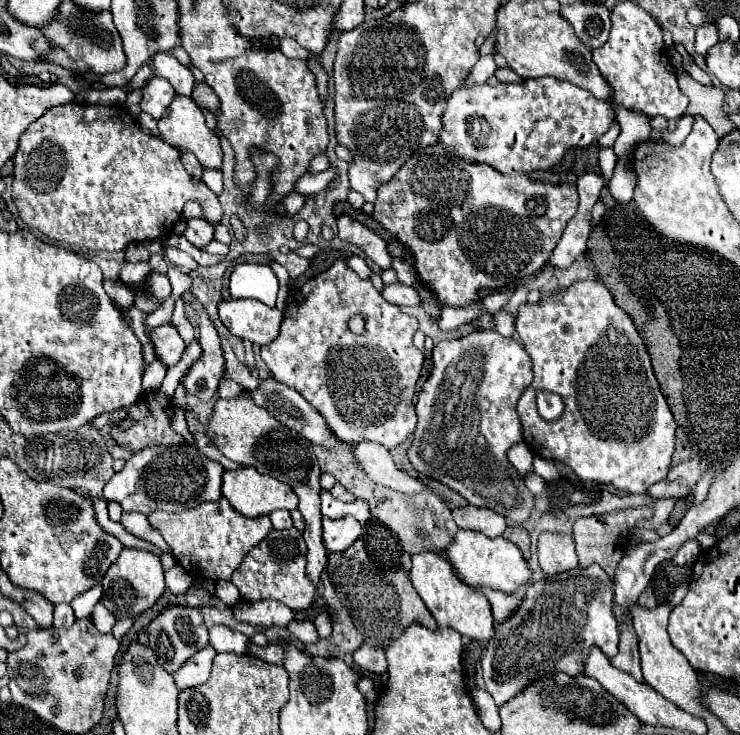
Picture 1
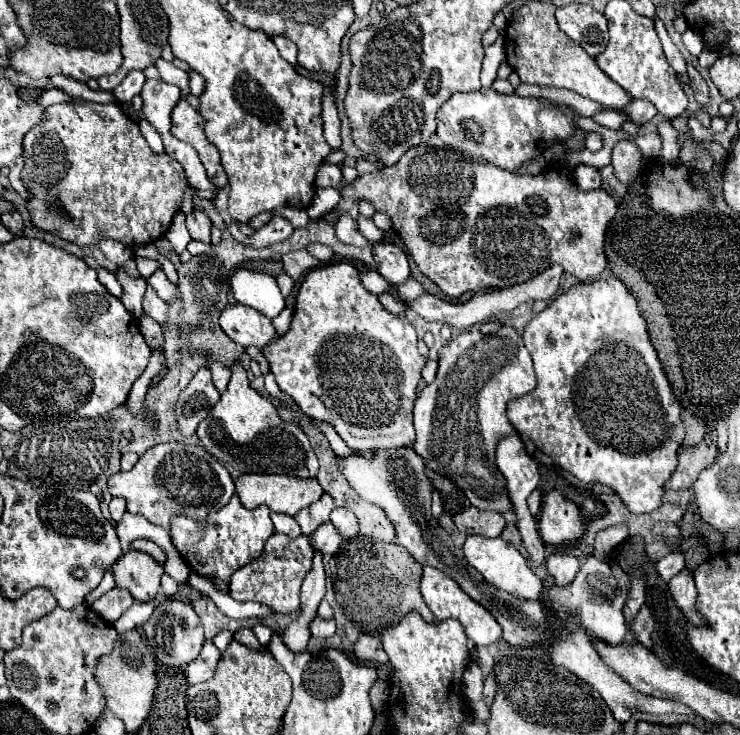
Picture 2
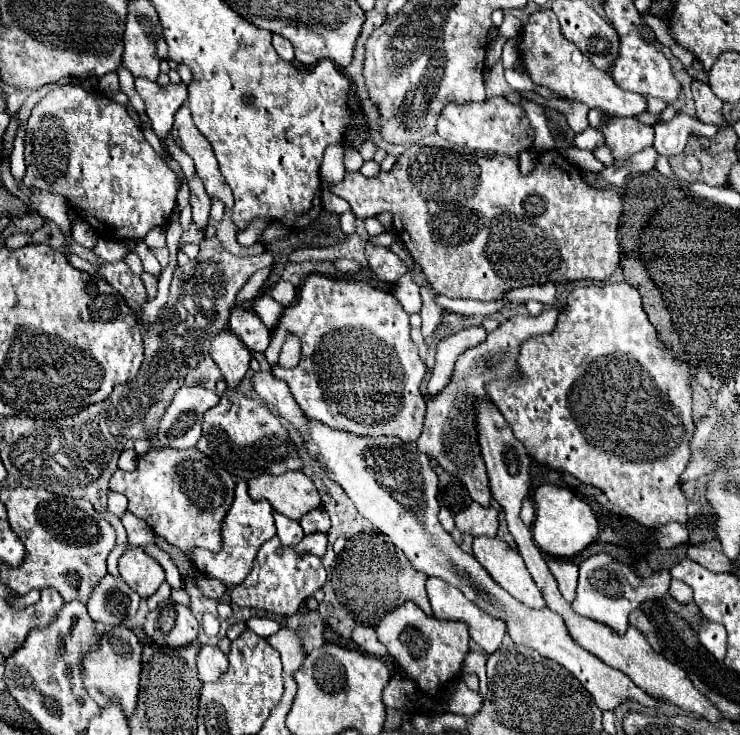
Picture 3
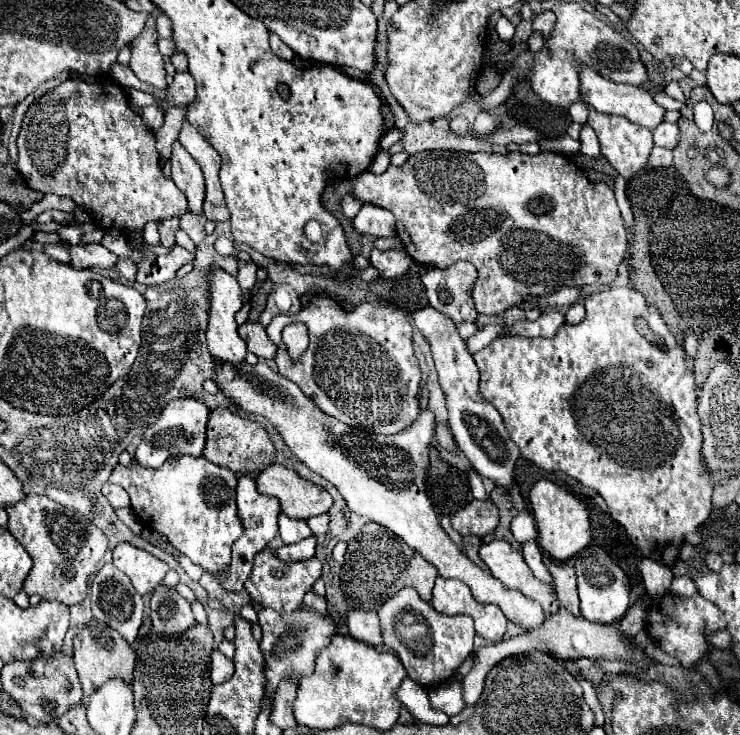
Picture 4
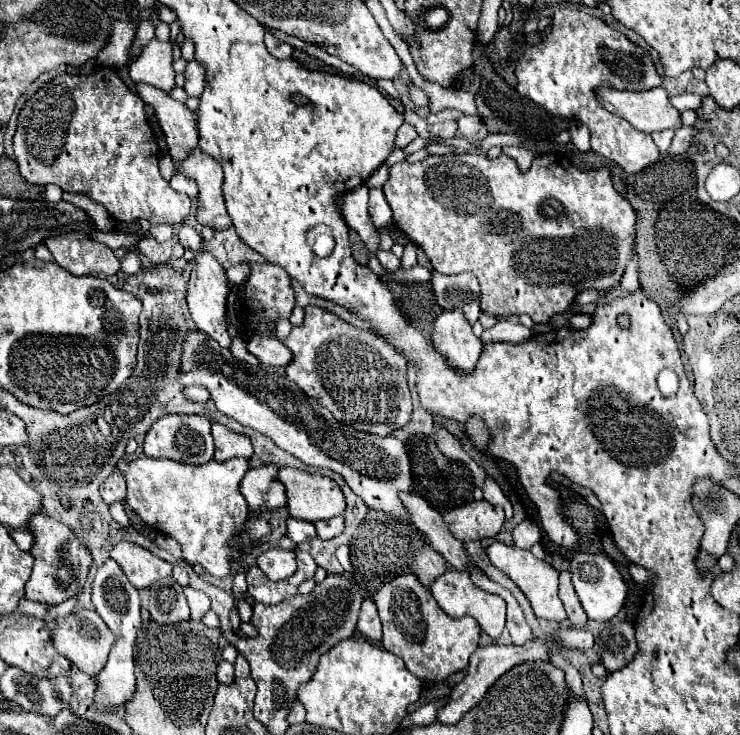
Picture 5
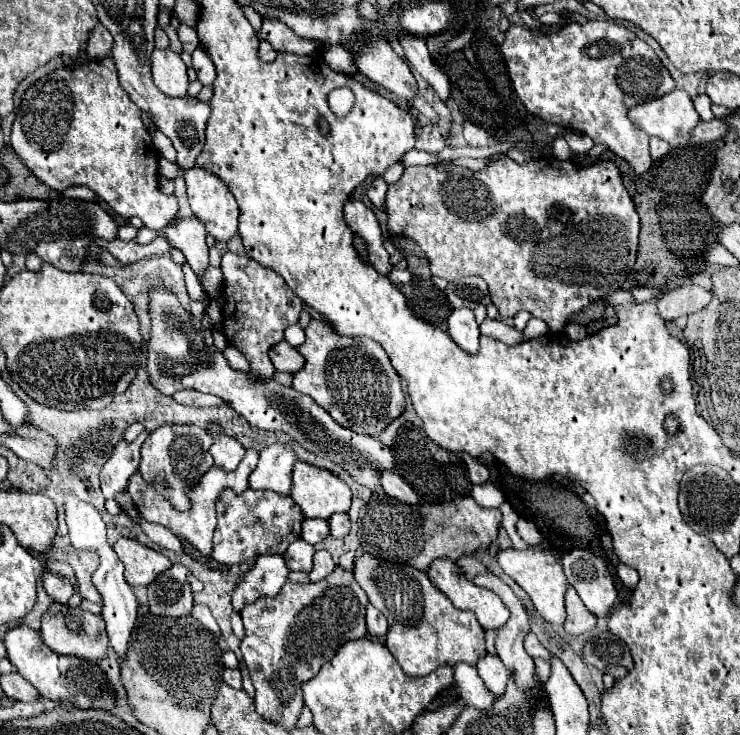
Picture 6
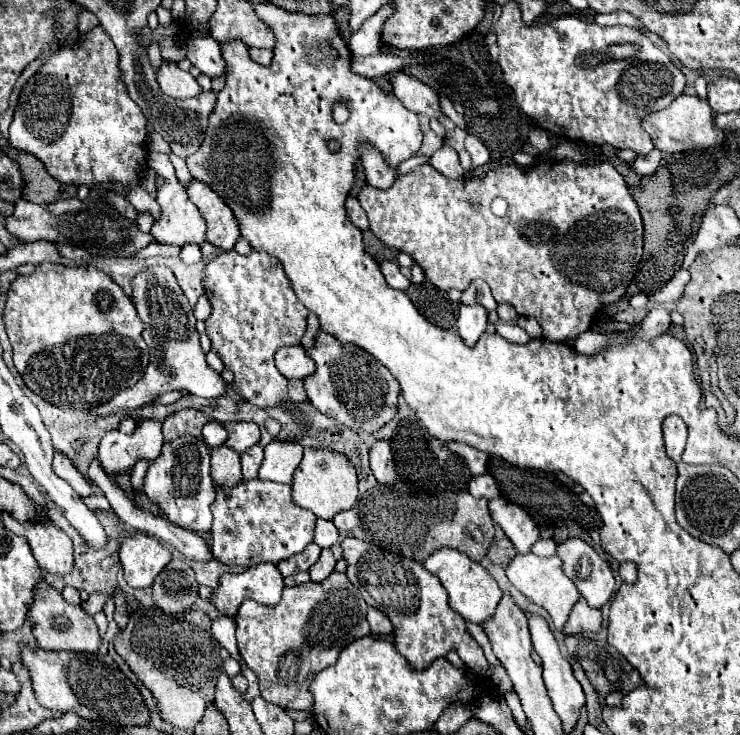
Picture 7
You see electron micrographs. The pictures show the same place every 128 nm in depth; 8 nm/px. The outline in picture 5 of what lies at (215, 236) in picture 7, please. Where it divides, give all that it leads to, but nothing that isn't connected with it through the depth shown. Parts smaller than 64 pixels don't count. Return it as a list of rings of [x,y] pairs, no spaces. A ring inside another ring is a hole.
[[[196,148],[196,150],[190,152],[190,156],[186,160],[176,164],[172,161],[169,153],[164,151],[159,156],[159,170],[166,180],[170,180],[170,176],[173,176],[176,172],[184,172],[186,176],[190,176],[198,182],[200,194],[198,194],[196,218],[202,226],[210,226],[214,230],[226,230],[228,226],[232,226],[230,216],[226,212],[226,206],[224,206],[224,198],[222,198],[222,168],[216,160],[212,160],[208,154],[204,154],[200,148]]]

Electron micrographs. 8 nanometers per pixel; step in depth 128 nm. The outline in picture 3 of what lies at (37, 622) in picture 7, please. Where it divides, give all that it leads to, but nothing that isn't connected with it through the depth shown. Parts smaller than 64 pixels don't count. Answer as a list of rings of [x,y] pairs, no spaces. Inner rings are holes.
[[[116,626],[104,632],[100,648],[96,652],[90,652],[82,664],[82,680],[90,698],[100,708],[108,706],[112,700],[118,700],[128,718],[132,716],[132,712],[136,712],[140,672],[142,672],[142,644],[138,636],[126,626]]]

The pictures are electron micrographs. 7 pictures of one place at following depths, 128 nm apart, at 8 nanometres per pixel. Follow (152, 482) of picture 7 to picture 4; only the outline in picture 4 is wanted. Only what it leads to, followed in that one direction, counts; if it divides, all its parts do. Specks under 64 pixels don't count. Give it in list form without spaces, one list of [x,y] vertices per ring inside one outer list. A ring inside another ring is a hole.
[[[174,398],[174,400],[170,400],[168,406],[164,408],[162,416],[158,418],[158,422],[152,424],[144,432],[144,438],[136,448],[134,460],[142,466],[160,466],[174,454],[200,456],[202,448],[204,448],[204,440],[206,440],[208,414],[210,414],[208,406],[200,400],[192,400],[192,398]]]

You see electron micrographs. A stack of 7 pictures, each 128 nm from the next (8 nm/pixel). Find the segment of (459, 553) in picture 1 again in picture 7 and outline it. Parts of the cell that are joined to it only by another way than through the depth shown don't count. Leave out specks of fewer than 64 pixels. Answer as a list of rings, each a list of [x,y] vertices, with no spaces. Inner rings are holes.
[[[516,554],[510,560],[510,564],[506,566],[506,576],[530,602],[542,606],[550,614],[556,630],[564,628],[564,624],[568,620],[568,614],[570,614],[572,606],[578,602],[580,594],[578,594],[574,582],[568,580],[568,576],[564,576],[562,562],[560,562],[558,556],[540,558],[536,554]]]

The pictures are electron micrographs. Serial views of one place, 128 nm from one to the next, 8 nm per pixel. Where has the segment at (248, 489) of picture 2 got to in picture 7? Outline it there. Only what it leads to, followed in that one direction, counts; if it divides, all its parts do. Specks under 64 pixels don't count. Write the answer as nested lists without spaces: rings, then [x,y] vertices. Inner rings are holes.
[[[304,450],[304,458],[294,472],[292,480],[292,498],[300,508],[310,510],[316,518],[332,520],[338,512],[350,510],[356,504],[358,496],[358,478],[350,460],[332,450]]]

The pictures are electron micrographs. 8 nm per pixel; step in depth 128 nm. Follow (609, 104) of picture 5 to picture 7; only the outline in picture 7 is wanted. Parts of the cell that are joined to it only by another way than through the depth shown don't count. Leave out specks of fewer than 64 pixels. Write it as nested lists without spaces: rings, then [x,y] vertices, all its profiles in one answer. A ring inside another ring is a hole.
[[[680,94],[668,108],[662,108],[658,112],[652,112],[642,120],[642,128],[650,134],[654,146],[662,152],[674,154],[674,152],[686,152],[686,150],[706,150],[714,146],[724,144],[724,132],[714,128],[714,114],[706,100],[692,96],[692,94]]]

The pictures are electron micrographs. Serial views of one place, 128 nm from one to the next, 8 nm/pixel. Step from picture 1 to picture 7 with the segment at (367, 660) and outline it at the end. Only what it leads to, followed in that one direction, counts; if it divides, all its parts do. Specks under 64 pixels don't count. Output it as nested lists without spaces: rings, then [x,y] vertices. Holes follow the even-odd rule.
[[[368,608],[368,622],[370,622],[372,632],[378,634],[378,636],[384,636],[384,634],[390,634],[392,632],[392,624],[390,624],[388,616],[384,616],[376,608]]]

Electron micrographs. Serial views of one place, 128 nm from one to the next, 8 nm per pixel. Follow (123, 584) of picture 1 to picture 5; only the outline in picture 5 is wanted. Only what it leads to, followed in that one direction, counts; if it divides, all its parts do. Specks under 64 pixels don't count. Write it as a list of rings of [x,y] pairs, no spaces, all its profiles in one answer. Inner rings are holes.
[[[118,542],[110,550],[110,558],[120,564],[132,586],[138,590],[150,588],[156,580],[172,574],[172,564],[130,542]]]

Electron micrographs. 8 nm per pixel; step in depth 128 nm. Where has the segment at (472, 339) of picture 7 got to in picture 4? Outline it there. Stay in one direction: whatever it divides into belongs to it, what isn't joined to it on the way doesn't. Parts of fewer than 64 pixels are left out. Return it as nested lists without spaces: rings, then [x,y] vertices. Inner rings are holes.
[[[430,306],[414,310],[412,320],[416,328],[430,340],[436,370],[440,374],[440,386],[446,396],[448,422],[460,450],[466,454],[466,458],[478,470],[480,476],[490,478],[496,486],[508,490],[514,484],[514,468],[516,460],[520,458],[520,450],[510,440],[500,412],[488,400],[478,396],[478,368],[472,354],[466,350],[464,340],[458,336],[454,322]]]

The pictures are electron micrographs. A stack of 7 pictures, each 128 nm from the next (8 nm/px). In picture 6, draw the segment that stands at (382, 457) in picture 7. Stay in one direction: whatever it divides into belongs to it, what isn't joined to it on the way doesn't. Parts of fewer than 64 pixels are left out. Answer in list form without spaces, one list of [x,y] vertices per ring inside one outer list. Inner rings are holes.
[[[382,472],[380,482],[382,482],[382,488],[388,496],[392,496],[392,498],[404,502],[404,504],[410,504],[410,506],[420,504],[418,494],[396,472]]]

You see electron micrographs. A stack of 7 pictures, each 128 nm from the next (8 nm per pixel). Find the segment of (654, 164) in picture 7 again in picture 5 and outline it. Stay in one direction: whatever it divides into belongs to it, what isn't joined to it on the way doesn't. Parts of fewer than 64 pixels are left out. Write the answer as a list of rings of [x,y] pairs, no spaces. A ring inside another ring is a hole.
[[[664,130],[664,132],[656,132],[656,134],[652,134],[652,138],[654,138],[654,144],[658,146],[658,150],[660,150],[662,154],[668,150],[672,136],[674,136],[674,130]]]

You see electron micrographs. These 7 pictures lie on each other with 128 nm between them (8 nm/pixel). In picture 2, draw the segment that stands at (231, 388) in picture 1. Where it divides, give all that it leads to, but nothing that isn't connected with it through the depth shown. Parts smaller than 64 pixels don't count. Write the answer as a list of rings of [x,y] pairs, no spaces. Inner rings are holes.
[[[214,358],[208,360],[208,366],[210,366],[212,374],[214,374],[214,386],[224,394],[226,392],[226,386],[228,386],[228,380],[232,376],[230,374],[230,366],[224,364],[224,362],[220,362],[220,360],[214,360]]]

